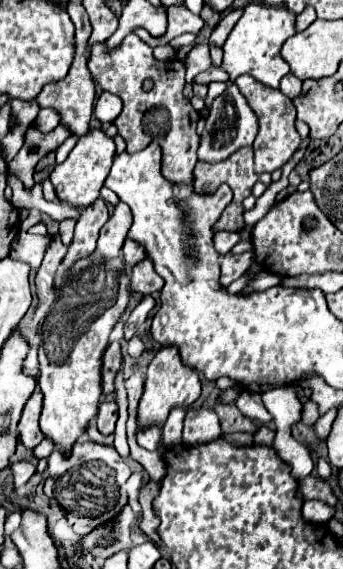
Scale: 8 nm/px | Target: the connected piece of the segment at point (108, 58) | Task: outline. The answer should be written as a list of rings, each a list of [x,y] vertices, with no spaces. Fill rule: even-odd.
[[[129,34],[123,38],[123,44],[115,48],[115,52],[107,52],[105,44],[93,44],[89,70],[103,90],[113,92],[123,100],[123,112],[115,120],[115,126],[127,142],[127,152],[139,152],[153,140],[159,142],[163,148],[163,176],[175,184],[189,184],[197,162],[199,114],[181,92],[185,86],[185,64],[179,60],[155,60],[151,46],[135,34]],[[145,80],[153,80],[153,90],[143,90]]]

